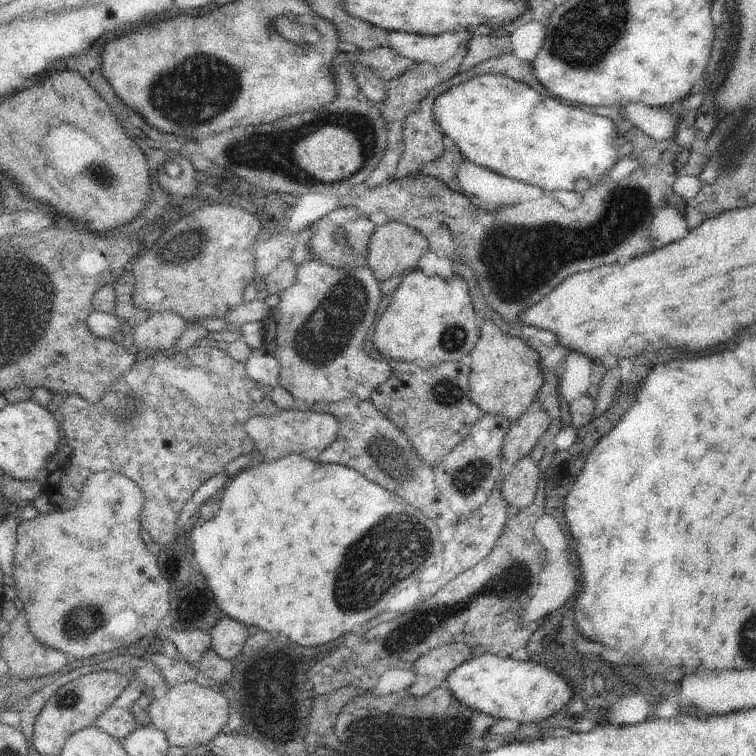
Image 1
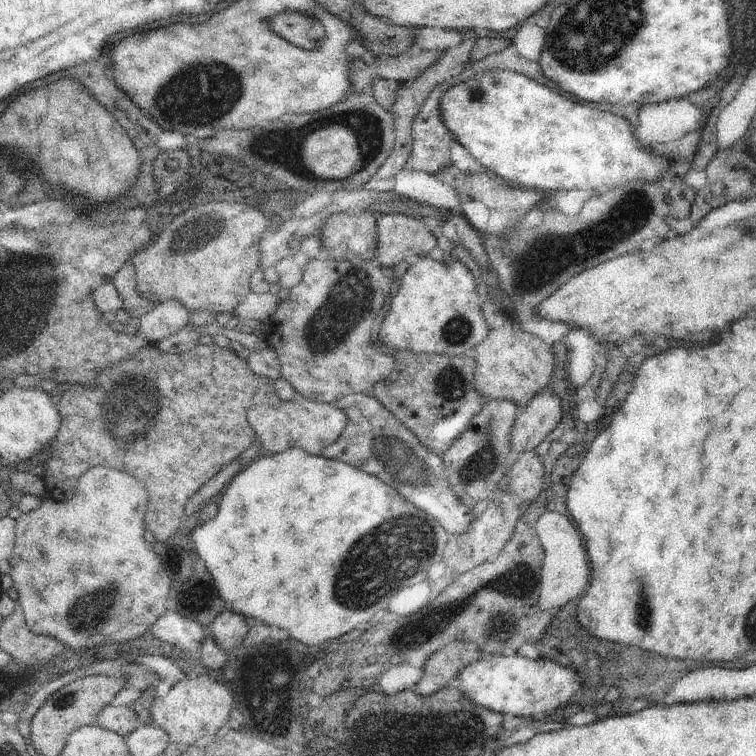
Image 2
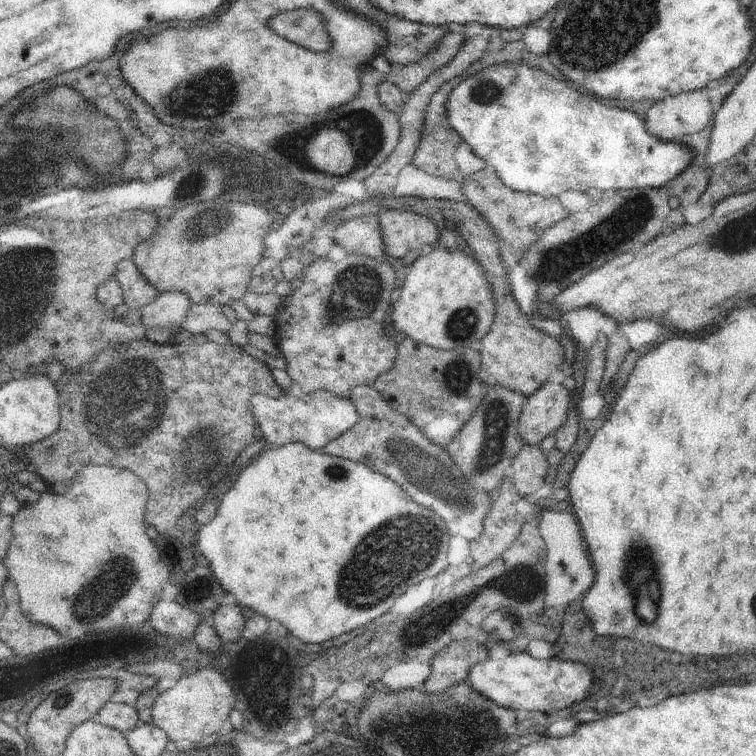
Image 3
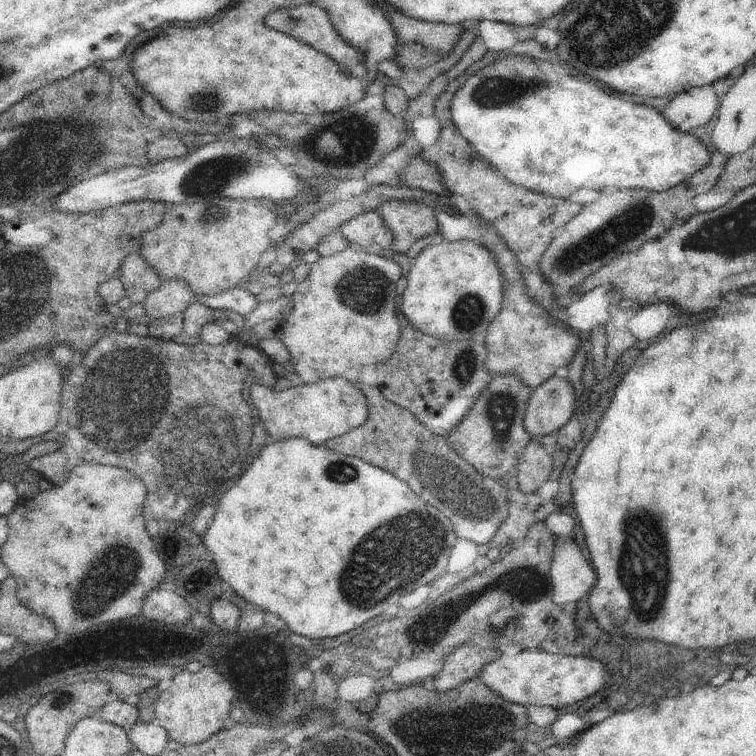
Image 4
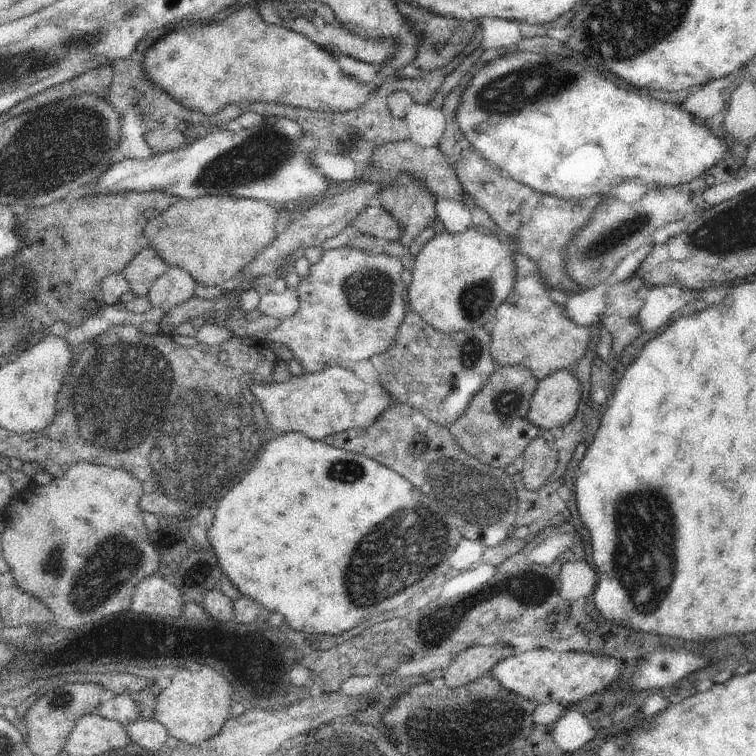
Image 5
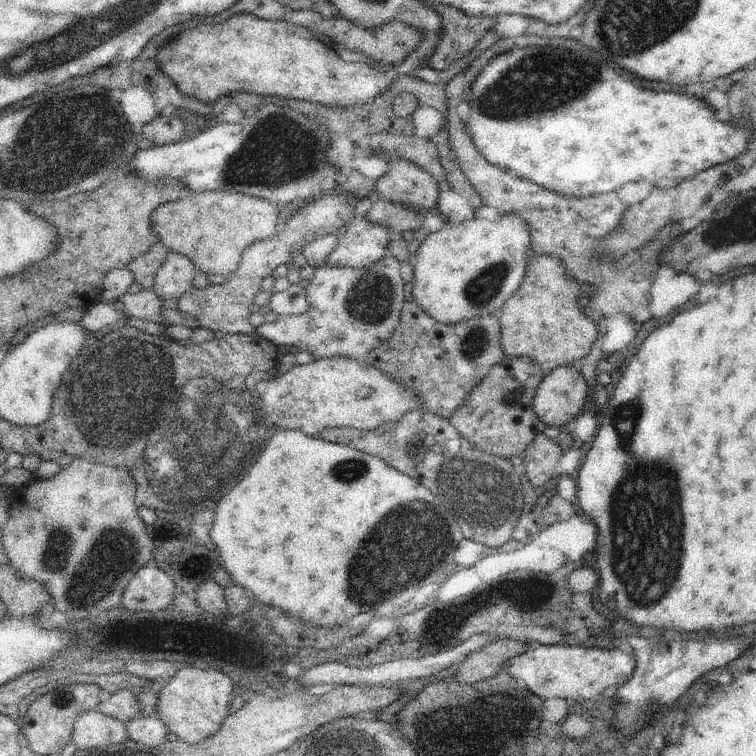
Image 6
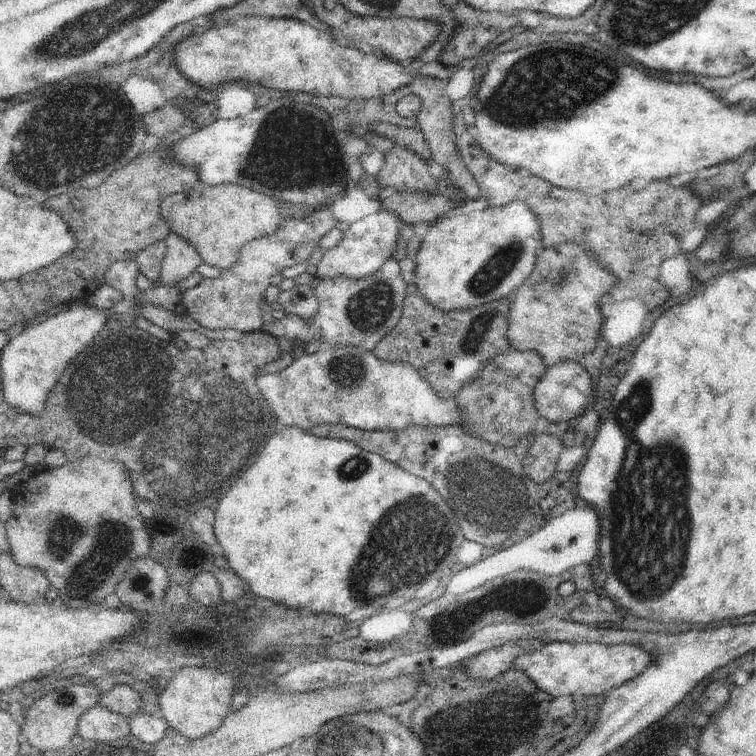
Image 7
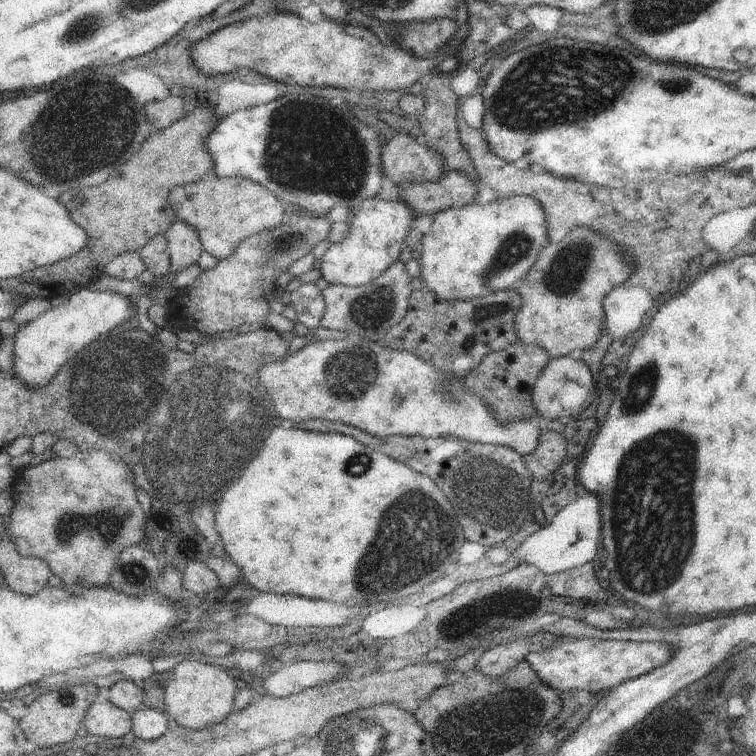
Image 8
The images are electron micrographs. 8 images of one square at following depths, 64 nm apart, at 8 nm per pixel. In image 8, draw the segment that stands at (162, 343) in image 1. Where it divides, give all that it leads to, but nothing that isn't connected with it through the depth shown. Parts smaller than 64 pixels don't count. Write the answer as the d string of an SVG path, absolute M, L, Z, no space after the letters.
M177 220L169 226L169 230L165 232L167 238L167 250L169 250L169 258L171 258L171 266L167 272L167 278L173 280L177 276L177 272L181 272L185 266L197 262L199 252L201 252L201 238L197 228L193 228L191 224Z

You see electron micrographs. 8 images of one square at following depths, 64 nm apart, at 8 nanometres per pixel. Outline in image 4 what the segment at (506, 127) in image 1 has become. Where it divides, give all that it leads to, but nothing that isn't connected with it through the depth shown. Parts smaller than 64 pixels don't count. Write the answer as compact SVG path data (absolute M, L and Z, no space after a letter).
M505 56L501 60L495 60L493 64L481 68L479 72L475 72L471 78L467 78L467 82L463 84L463 88L459 88L455 92L455 98L451 100L451 120L455 124L455 128L459 130L459 134L471 144L471 148L477 152L477 158L483 160L485 164L489 164L493 170L497 170L499 174L503 174L511 184L533 190L537 194L543 194L547 198L567 198L571 192L579 192L583 188L587 190L605 190L605 188L647 188L647 192L665 192L681 182L685 182L687 178L691 178L693 174L697 174L699 170L703 170L705 166L711 164L713 152L711 146L705 146L693 132L683 132L677 130L677 126L673 126L665 114L653 106L641 106L641 104L631 104L621 100L619 96L609 94L603 82L595 82L593 78L581 74L581 78L577 74L573 74L575 70L569 68L569 64L551 64L545 60L533 60L531 56Z

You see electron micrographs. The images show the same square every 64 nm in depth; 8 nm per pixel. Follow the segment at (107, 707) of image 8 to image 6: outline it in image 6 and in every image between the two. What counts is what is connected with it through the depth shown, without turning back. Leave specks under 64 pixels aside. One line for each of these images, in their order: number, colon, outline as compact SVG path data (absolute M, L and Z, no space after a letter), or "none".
6: M91 710L75 722L71 740L77 744L77 750L101 750L127 742L129 734L121 720Z
7: M97 700L97 704L81 716L77 734L81 734L83 740L95 740L101 744L117 742L129 734L129 720L101 706L101 702Z

